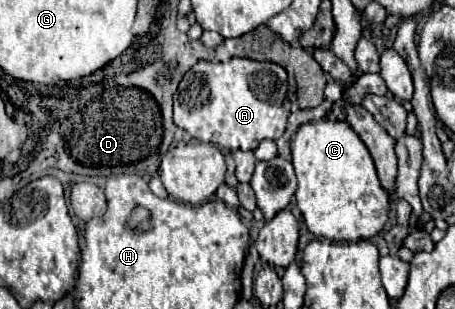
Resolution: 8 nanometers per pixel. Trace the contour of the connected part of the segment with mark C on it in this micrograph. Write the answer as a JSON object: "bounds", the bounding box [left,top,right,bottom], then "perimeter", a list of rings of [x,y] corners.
{"bounds":[291,121,389,241],"perimeter":[[[347,121],[305,123],[291,139],[293,167],[299,181],[297,207],[313,235],[331,241],[361,241],[377,235],[389,215],[389,195],[377,179],[373,159]]]}

